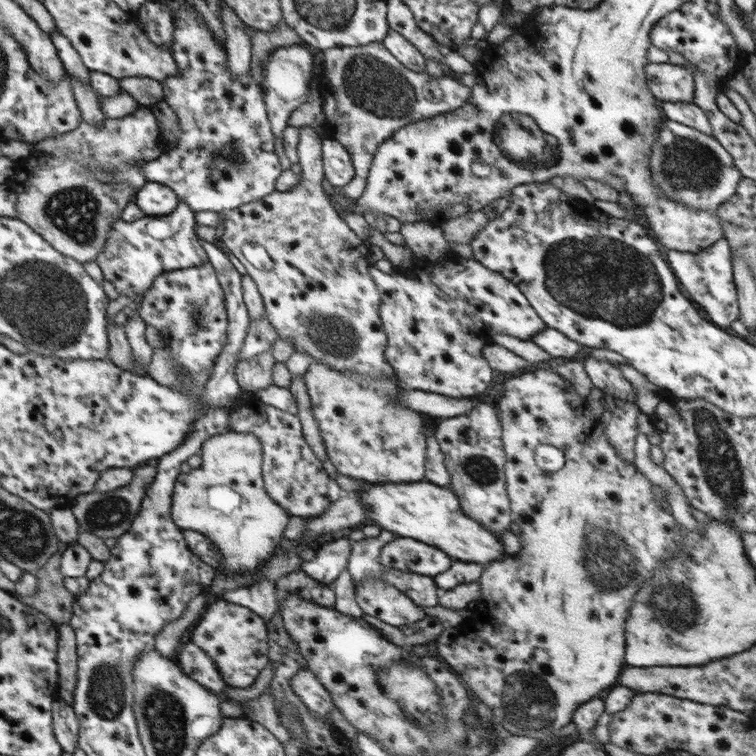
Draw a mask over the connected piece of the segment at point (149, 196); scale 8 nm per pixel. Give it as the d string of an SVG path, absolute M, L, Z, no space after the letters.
M148 180L142 188L136 190L134 198L135 203L145 215L155 217L169 215L174 212L174 209L178 206L178 200L177 194L169 186Z

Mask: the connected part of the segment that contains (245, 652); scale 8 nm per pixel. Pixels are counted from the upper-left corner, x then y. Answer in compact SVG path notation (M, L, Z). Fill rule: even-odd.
M222 598L209 604L200 618L191 641L214 659L226 683L236 688L252 688L260 670L264 670L268 664L270 643L266 622L253 610Z

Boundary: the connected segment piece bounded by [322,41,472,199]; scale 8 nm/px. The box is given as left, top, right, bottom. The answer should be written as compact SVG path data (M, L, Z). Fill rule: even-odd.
M382 41L355 47L334 47L323 51L322 74L326 78L323 111L327 124L334 130L332 139L344 147L351 156L355 168L354 178L340 193L351 199L362 196L372 166L374 153L384 140L410 123L429 119L438 114L459 109L468 101L472 90L452 77L434 77L426 71L419 73L406 68ZM424 84L438 84L438 102L424 95Z

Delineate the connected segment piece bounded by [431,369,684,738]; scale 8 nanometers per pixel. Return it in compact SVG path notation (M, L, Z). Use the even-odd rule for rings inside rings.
M536 370L536 372L523 372L522 374L518 374L508 380L504 384L504 392L502 393L502 399L498 402L498 414L500 415L500 422L502 427L502 436L501 441L503 442L503 449L506 455L506 464L505 464L505 478L506 480L506 487L508 498L510 501L511 506L511 516L513 522L518 524L518 528L520 528L520 536L519 541L521 542L521 549L516 554L516 556L508 556L504 557L504 559L500 559L489 567L485 568L478 580L480 583L480 600L484 602L484 604L479 604L478 609L476 612L482 614L482 618L498 618L498 620L482 620L480 622L480 626L478 626L478 630L480 630L480 634L476 634L476 638L474 638L474 634L471 633L469 630L466 630L465 626L463 627L452 627L450 628L443 628L442 634L440 634L440 638L438 640L434 640L434 644L431 645L431 648L435 651L437 656L440 656L448 666L460 677L460 679L467 684L469 690L478 698L480 701L484 702L490 710L493 712L493 716L498 724L502 726L503 729L506 729L510 734L516 736L523 736L523 737L532 737L532 738L552 738L552 733L554 730L558 730L562 728L562 726L566 726L569 722L572 722L572 716L574 716L574 710L578 709L578 705L582 705L582 703L589 701L590 699L598 696L604 696L604 688L608 688L608 686L612 686L614 682L616 682L616 678L618 678L618 674L620 674L620 666L624 666L624 622L629 618L629 610L630 606L632 605L632 598L636 596L636 592L638 592L638 584L643 582L644 580L650 580L650 576L654 570L657 570L666 562L666 560L670 560L670 558L674 558L680 550L682 550L682 546L684 546L684 535L682 535L682 531L680 531L680 525L676 522L674 515L672 515L671 511L666 509L658 498L654 497L654 491L652 491L653 485L637 470L637 467L630 461L626 461L626 459L622 459L620 457L620 453L616 452L614 446L610 445L610 441L608 437L604 436L603 434L603 426L604 424L600 422L600 419L597 420L592 416L591 410L588 408L587 400L585 398L580 397L576 392L576 389L572 387L570 382L567 382L564 378L560 377L554 371L550 370ZM539 444L550 444L550 446L555 446L564 452L565 457L565 464L558 470L558 472L554 473L547 473L543 472L540 467L536 464L535 461L535 449Z

